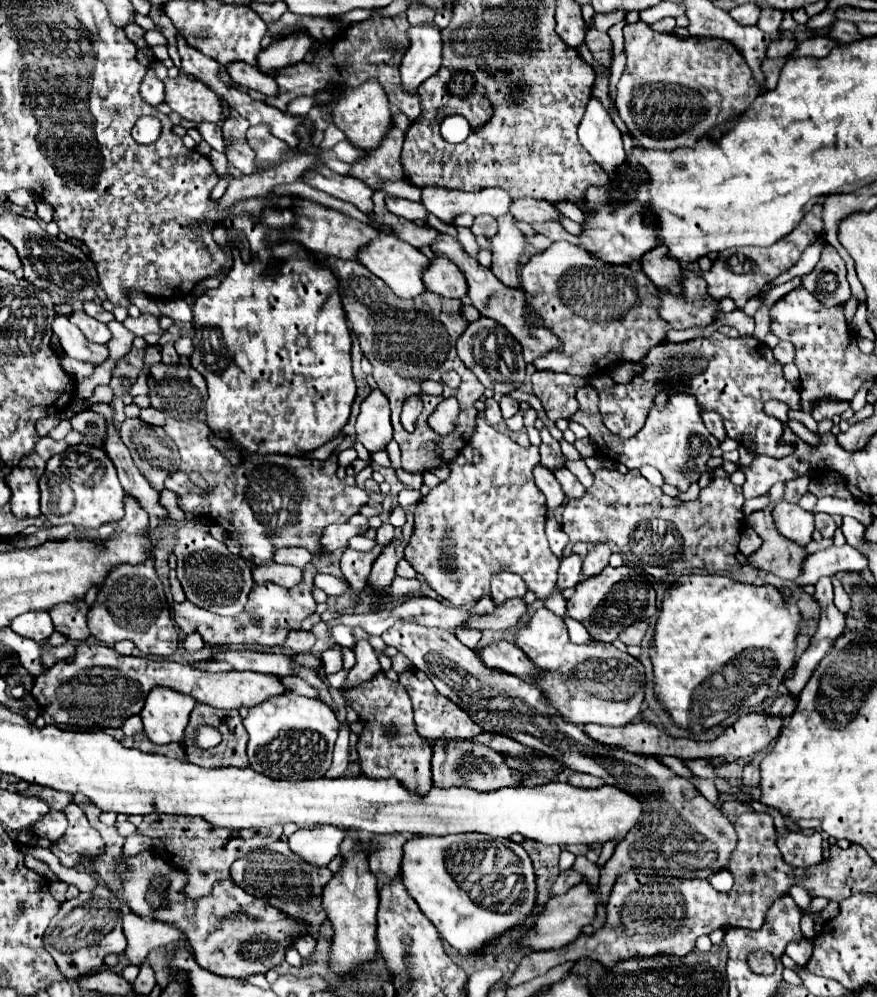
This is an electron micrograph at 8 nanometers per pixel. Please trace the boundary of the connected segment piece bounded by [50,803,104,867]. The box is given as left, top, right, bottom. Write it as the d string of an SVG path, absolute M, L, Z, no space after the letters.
M70 803L64 809L68 817L68 829L66 833L50 845L52 853L60 859L64 867L76 867L80 863L80 857L94 859L104 853L104 841L96 829L90 827L84 811Z

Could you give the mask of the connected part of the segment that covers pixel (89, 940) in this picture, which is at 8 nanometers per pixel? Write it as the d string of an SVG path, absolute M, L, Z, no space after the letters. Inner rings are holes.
M98 885L90 893L80 893L78 897L62 903L60 911L54 917L52 927L48 927L44 935L44 945L46 951L52 953L56 959L62 975L68 981L78 979L78 975L86 975L92 971L100 971L104 955L106 953L122 953L126 947L126 937L122 933L122 913L120 913L120 901L118 897L106 889L104 885ZM112 915L112 919L110 919ZM78 917L78 923L72 927L66 927L66 919ZM64 935L64 939L60 939ZM64 947L78 947L74 951L68 951Z

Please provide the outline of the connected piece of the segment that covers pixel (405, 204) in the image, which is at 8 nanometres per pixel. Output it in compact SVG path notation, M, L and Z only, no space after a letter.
M386 195L384 203L386 203L386 209L398 217L404 217L408 221L416 221L416 219L426 221L426 209L422 203L414 203L414 201L408 201L402 197L392 197L392 195Z

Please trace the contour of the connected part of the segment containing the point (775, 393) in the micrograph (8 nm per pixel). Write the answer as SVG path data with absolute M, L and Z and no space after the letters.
M714 331L708 337L696 337L696 339L690 339L690 341L684 341L684 343L674 343L674 345L672 343L658 345L652 351L648 351L646 357L638 363L642 365L642 371L636 373L630 383L624 383L624 385L616 383L610 391L598 391L598 399L600 399L598 409L600 409L604 425L612 433L616 433L620 437L634 437L644 427L644 421L646 421L646 417L652 409L652 403L654 403L654 397L658 395L658 389L670 387L668 395L690 393L690 395L696 397L696 401L702 409L720 413L722 419L724 419L724 427L726 427L728 437L738 441L740 445L744 445L752 453L768 455L768 457L774 457L774 459L782 459L782 457L794 453L796 443L790 443L790 445L780 443L782 435L784 435L783 424L774 417L764 415L762 405L766 401L778 400L787 404L790 408L800 411L800 394L790 381L784 379L782 365L778 365L772 351L760 339L756 339L756 337L730 339L730 337Z

